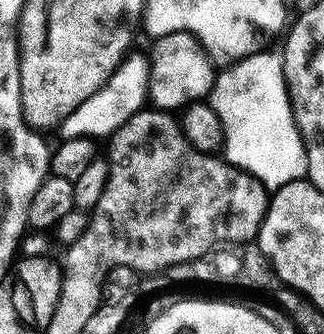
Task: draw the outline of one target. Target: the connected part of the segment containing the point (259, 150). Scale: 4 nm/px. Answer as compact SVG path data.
M270 51L257 52L223 67L217 73L208 103L222 123L226 163L253 176L263 188L277 190L306 176L306 151L286 93L282 57Z

